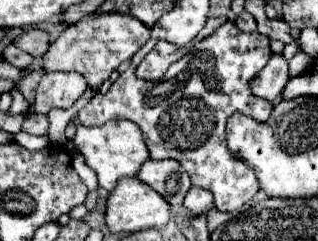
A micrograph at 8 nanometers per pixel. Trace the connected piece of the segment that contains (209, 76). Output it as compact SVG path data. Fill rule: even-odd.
M228 20L226 24L222 24L220 28L214 30L214 36L206 36L204 40L196 42L194 48L184 58L180 58L166 70L164 78L150 82L150 80L136 78L134 72L136 72L136 66L142 62L144 54L148 54L152 50L152 46L156 42L154 36L156 36L156 26L152 28L152 38L134 54L130 68L118 76L118 80L110 86L110 90L106 94L100 94L100 92L94 94L94 98L80 110L78 122L84 126L100 126L108 120L118 120L118 118L136 122L144 132L144 140L146 140L152 160L164 160L164 158L178 160L184 166L184 170L190 174L192 186L212 192L214 206L220 212L238 210L240 206L244 206L246 202L250 202L254 198L254 194L260 190L260 184L254 176L254 170L250 170L244 162L240 162L228 150L226 122L234 112L250 116L258 122L264 122L270 118L272 104L250 92L250 78L254 78L272 56L270 40L258 32L240 32L236 28L236 24Z

